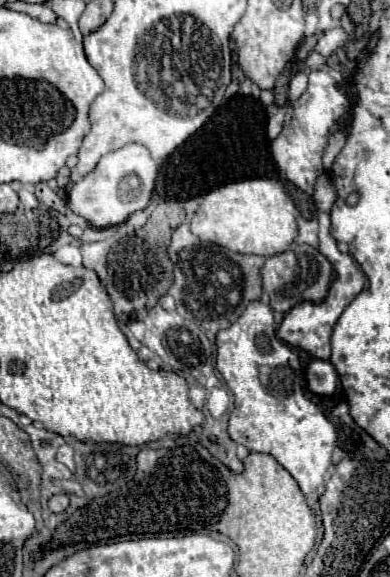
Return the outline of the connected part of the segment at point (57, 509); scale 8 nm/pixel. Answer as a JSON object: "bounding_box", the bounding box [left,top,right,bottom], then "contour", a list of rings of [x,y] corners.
{"bounding_box":[49,493,69,513],"contour":[[[65,493],[53,495],[53,497],[49,499],[49,509],[51,509],[53,513],[61,513],[61,511],[65,511],[67,505],[69,505],[69,497],[67,497]]]}

